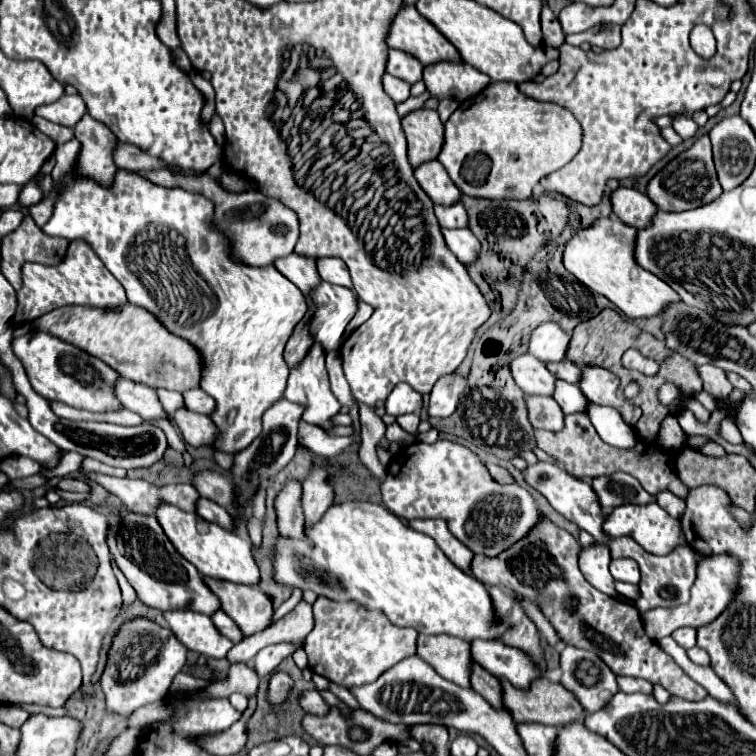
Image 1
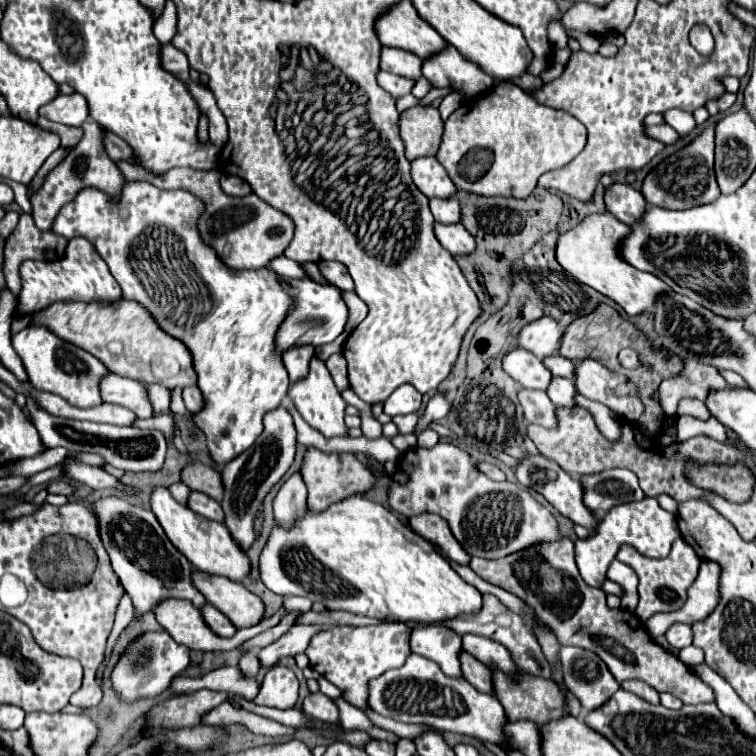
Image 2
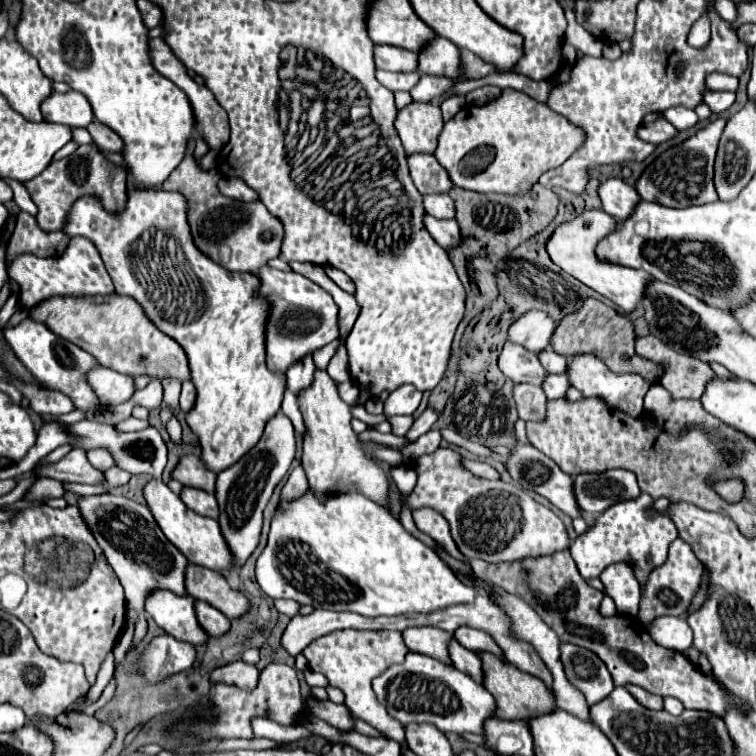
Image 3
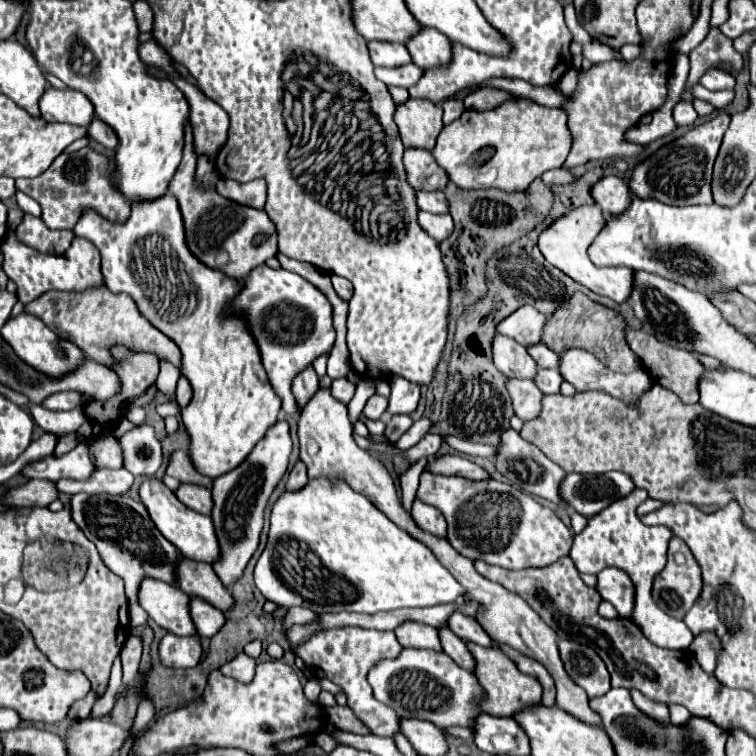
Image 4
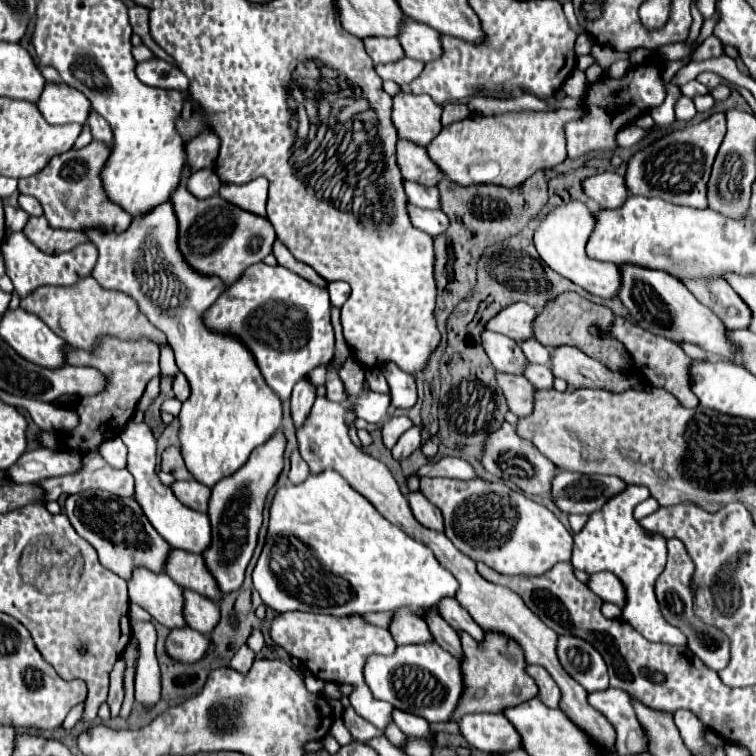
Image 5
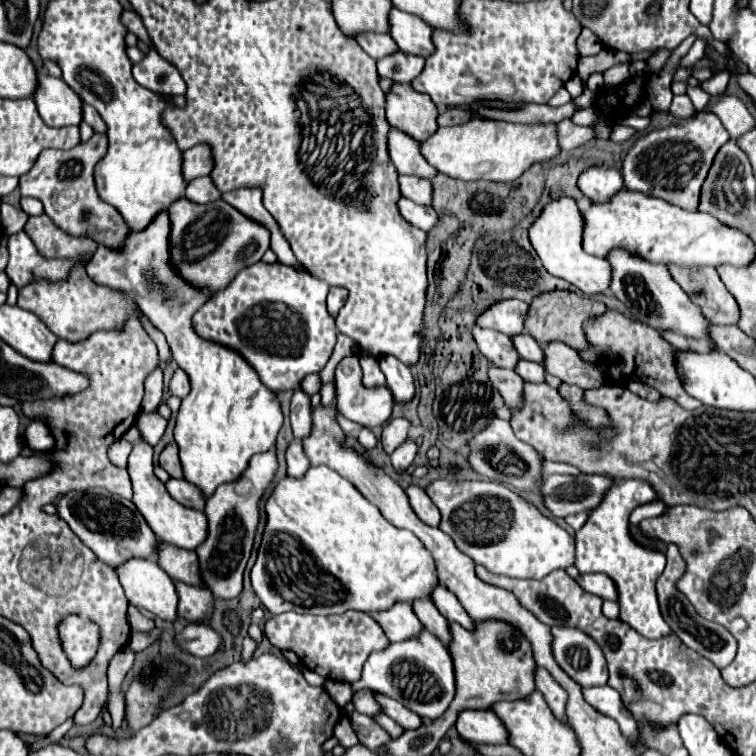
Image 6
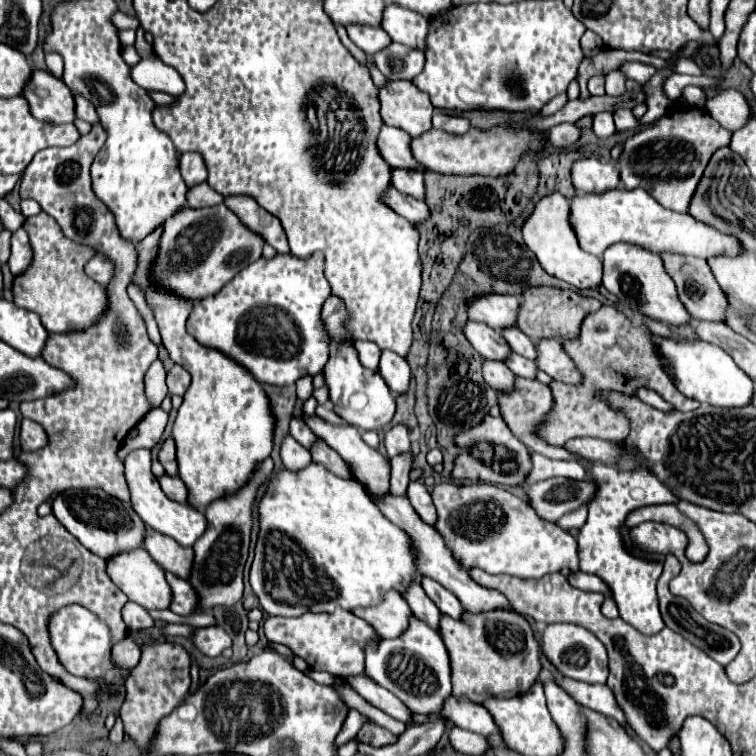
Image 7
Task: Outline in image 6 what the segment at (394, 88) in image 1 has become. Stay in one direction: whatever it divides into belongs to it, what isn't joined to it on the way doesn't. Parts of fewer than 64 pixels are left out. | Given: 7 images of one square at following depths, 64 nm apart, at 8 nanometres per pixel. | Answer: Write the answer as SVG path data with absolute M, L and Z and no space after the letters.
M396 50L384 58L378 58L376 64L378 64L380 76L386 76L392 82L400 82L400 84L408 86L422 72L424 58Z

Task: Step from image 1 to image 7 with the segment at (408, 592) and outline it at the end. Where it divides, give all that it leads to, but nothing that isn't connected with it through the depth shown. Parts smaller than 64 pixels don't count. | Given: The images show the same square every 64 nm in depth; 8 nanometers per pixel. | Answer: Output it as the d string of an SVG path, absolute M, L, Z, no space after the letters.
M316 462L308 464L304 470L298 470L298 472L292 472L286 466L272 472L266 494L262 496L262 500L258 504L258 540L256 540L256 556L254 556L254 562L250 568L250 586L252 586L254 594L258 596L260 606L266 614L270 614L270 616L302 616L304 612L334 612L336 608L352 610L354 606L374 606L376 602L380 602L384 590L390 590L390 588L400 590L404 586L404 580L420 582L420 574L414 568L412 550L408 546L408 534L404 534L404 530L400 530L396 524L392 524L380 512L380 508L366 496L364 488L360 484L356 484L356 480L340 478Z

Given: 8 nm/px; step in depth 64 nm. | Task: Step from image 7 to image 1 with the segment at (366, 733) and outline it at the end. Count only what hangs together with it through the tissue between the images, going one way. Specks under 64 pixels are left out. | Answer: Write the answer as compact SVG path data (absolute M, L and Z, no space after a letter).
M318 690L304 692L304 696L300 698L300 706L304 708L306 714L314 714L314 716L324 716L330 712L328 702L322 698L322 694Z

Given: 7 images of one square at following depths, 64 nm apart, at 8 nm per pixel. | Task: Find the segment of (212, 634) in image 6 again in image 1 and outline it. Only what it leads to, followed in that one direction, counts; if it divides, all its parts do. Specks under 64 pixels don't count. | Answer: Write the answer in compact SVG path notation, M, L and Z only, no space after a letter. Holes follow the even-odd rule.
M138 618L138 620L128 620L124 622L120 634L114 640L114 646L110 650L108 656L108 664L106 670L102 674L102 690L106 696L106 708L110 712L118 712L118 714L130 714L134 710L138 710L140 706L152 704L152 702L160 702L166 698L168 688L172 684L172 678L184 668L186 664L186 648L176 640L176 636L170 630L160 630L160 626L156 626L152 620L146 618ZM144 638L150 638L152 642L144 644Z

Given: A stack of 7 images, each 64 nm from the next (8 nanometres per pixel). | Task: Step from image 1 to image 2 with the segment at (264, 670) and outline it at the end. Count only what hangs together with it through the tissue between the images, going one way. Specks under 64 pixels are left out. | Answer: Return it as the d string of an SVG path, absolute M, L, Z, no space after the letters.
M322 610L322 612L304 612L296 618L294 626L280 636L276 642L260 650L260 662L270 668L278 662L282 656L296 656L306 650L310 638L318 632L324 632L332 626L366 626L366 624L378 624L384 620L372 620L366 616L356 616L352 612L332 612L332 610Z

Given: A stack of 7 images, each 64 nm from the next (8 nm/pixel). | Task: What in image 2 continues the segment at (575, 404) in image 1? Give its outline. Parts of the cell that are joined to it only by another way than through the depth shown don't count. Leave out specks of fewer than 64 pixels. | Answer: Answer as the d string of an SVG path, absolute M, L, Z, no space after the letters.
M552 378L546 394L554 406L574 406L576 388L574 382L568 378Z

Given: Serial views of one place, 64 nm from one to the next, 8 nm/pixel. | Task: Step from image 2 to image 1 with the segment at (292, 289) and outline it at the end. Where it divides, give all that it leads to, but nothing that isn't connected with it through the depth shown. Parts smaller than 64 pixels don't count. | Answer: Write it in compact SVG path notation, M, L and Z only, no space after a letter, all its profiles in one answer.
M322 281L310 292L312 320L308 332L326 352L334 352L346 324L356 314L358 296L348 288Z

